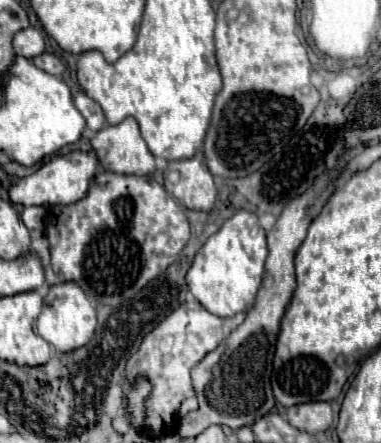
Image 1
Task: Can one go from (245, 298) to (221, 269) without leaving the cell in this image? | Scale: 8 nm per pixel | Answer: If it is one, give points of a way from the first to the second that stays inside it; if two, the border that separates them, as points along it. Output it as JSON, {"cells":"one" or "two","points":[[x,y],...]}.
{"cells":"one","points":[[226,277]]}

